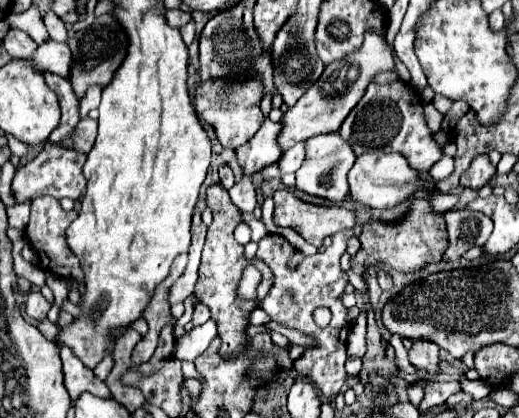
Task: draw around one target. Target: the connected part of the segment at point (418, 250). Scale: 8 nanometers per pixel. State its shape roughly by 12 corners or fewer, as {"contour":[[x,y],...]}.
{"contour":[[410,201],[402,223],[370,221],[352,269],[416,271],[448,247],[442,215]]}

